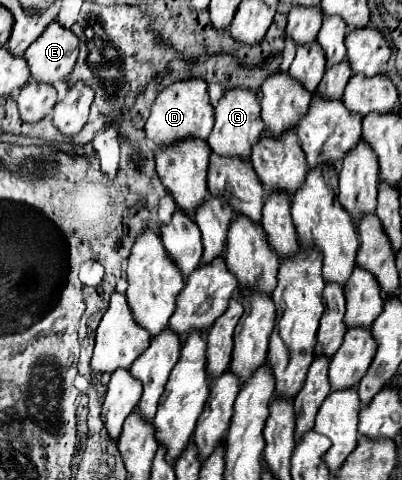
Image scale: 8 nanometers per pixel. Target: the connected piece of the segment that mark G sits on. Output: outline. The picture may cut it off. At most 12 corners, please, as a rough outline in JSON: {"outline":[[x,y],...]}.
{"outline":[[230,89],[208,137],[218,157],[250,159],[266,135],[256,93]]}

